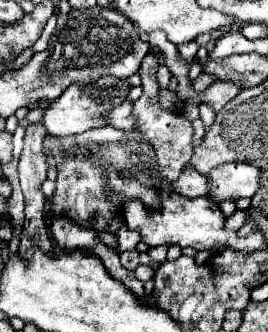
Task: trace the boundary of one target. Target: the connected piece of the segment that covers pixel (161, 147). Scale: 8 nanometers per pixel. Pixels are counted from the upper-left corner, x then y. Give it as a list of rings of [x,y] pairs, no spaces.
[[[148,54],[140,66],[140,76],[142,76],[142,86],[144,94],[134,102],[132,114],[136,116],[136,130],[144,134],[144,142],[150,142],[156,148],[156,158],[160,164],[160,176],[174,180],[182,172],[182,168],[190,162],[192,158],[192,124],[174,112],[162,110],[158,102],[158,80],[156,80],[156,70],[158,70],[158,60],[154,54]]]

